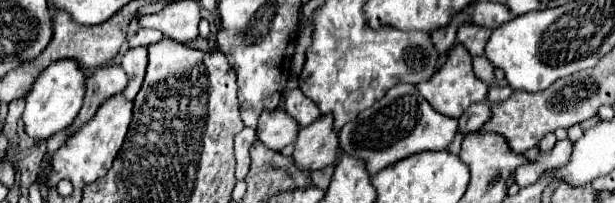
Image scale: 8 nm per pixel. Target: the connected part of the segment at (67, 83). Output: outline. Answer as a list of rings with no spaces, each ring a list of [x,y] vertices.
[[[60,59],[52,63],[44,73],[38,77],[34,87],[26,97],[26,109],[22,113],[22,121],[26,133],[32,139],[48,139],[50,135],[66,129],[78,115],[86,95],[86,73],[84,69],[72,59]]]

